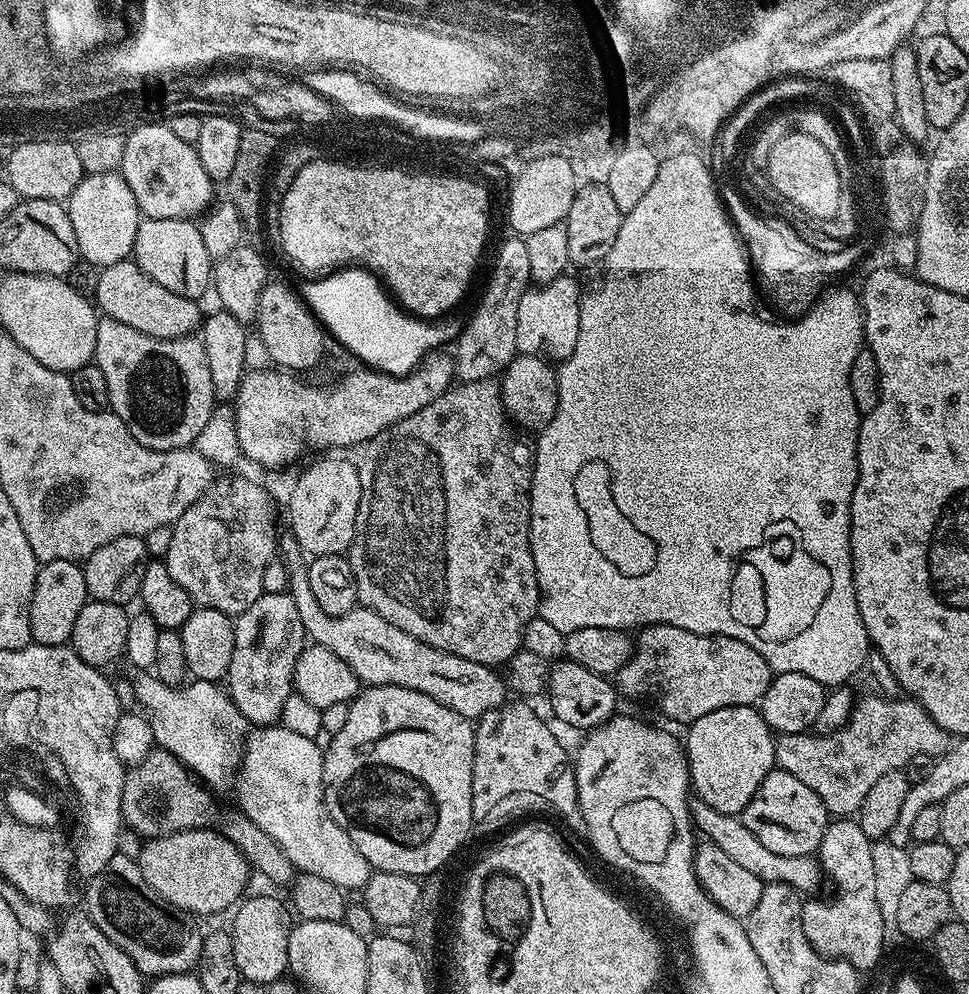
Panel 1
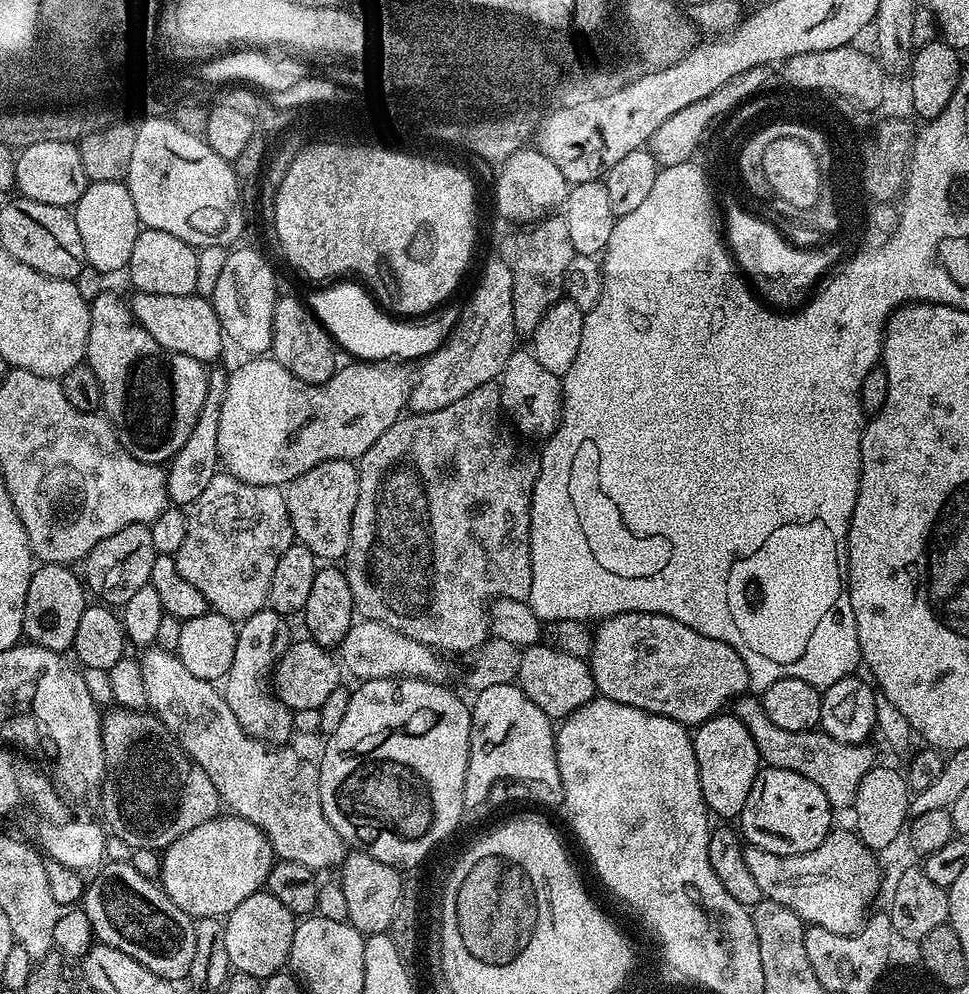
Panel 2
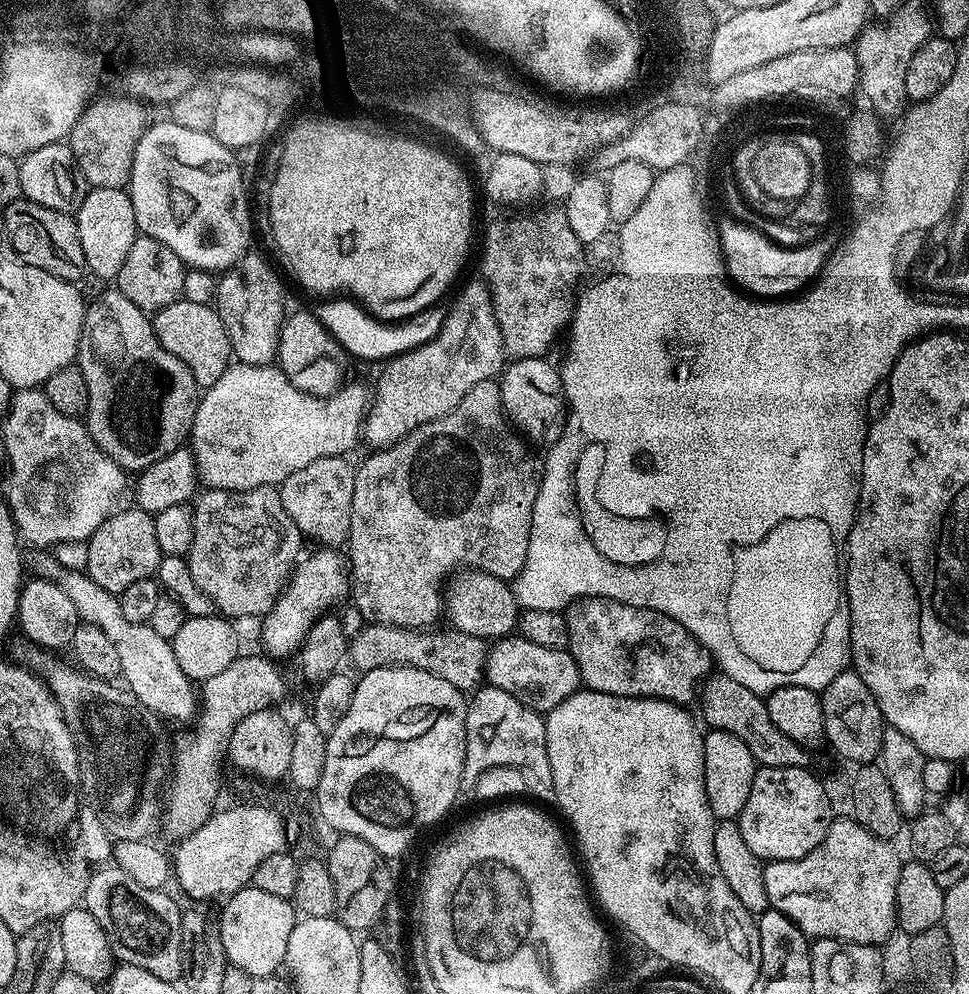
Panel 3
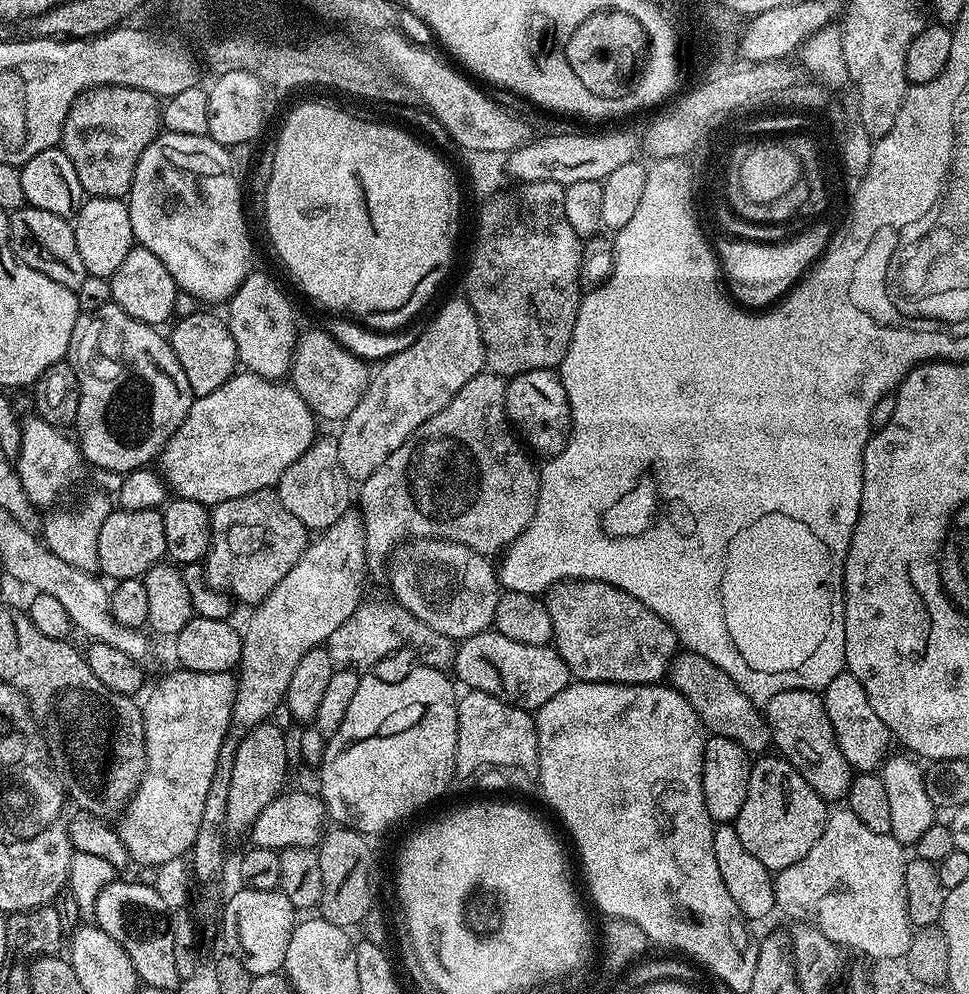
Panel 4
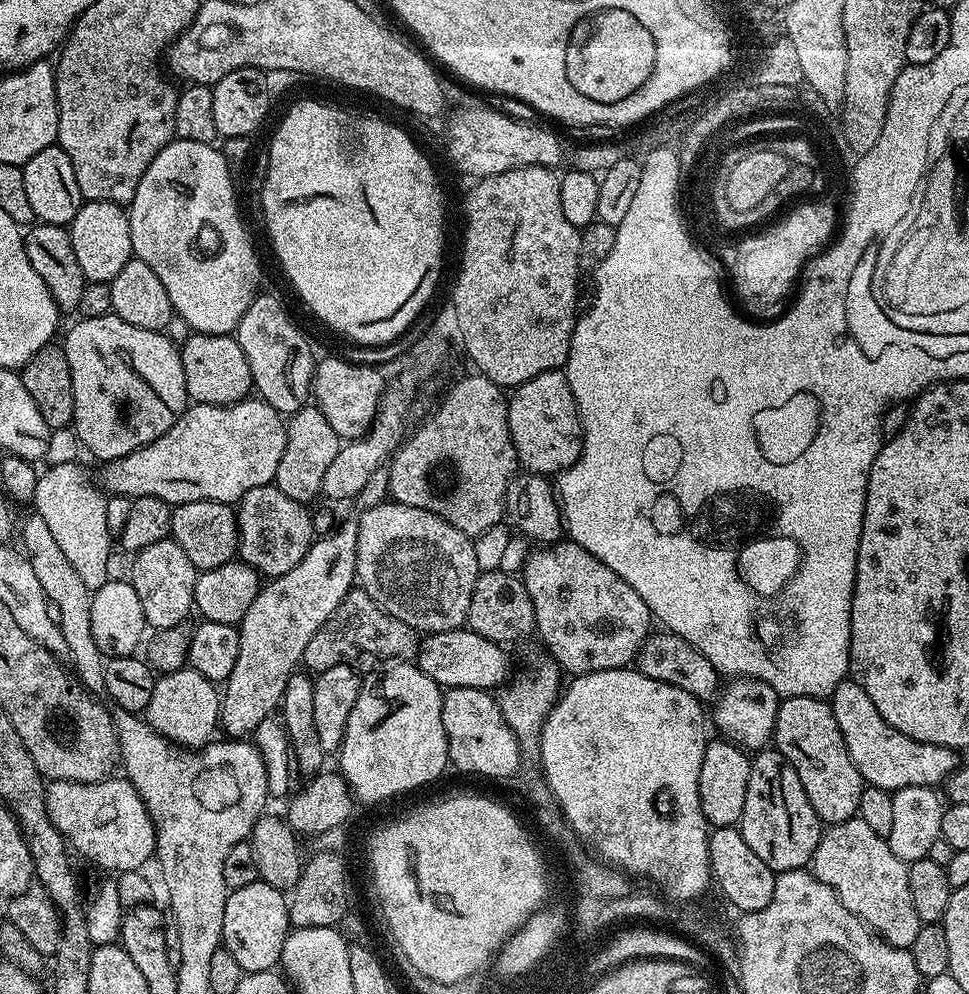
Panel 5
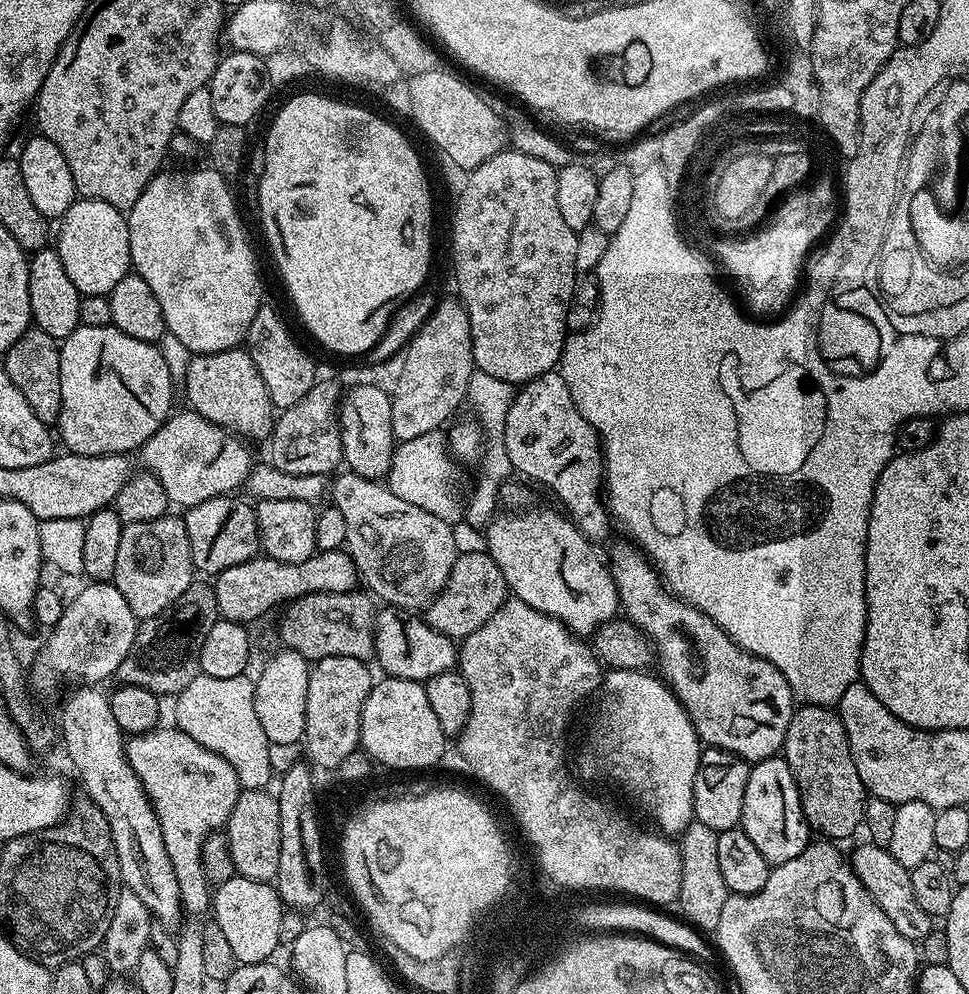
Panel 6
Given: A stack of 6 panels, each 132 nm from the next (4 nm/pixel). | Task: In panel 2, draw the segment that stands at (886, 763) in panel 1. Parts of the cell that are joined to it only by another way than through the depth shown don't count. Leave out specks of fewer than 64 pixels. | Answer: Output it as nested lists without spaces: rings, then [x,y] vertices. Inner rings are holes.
[[[752,694],[737,696],[731,705],[730,712],[731,715],[738,718],[738,722],[742,722],[742,726],[746,726],[746,730],[750,730],[750,738],[754,738],[761,761],[767,767],[794,770],[798,774],[802,774],[802,778],[810,778],[810,782],[814,782],[814,786],[818,786],[822,790],[822,794],[826,794],[826,798],[832,803],[833,809],[846,808],[848,810],[853,807],[855,794],[858,792],[862,778],[877,763],[878,758],[868,749],[867,743],[843,744],[834,738],[830,738],[822,730],[795,732],[794,730],[782,730],[782,726],[774,726],[774,722],[770,722],[770,718],[766,714],[763,703],[757,697],[755,700]]]

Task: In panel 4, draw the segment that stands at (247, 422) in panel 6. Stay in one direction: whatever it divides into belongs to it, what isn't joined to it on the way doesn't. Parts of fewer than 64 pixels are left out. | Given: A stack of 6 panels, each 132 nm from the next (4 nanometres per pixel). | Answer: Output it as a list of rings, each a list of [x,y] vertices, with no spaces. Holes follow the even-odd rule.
[[[197,310],[190,314],[190,318],[176,320],[171,328],[170,343],[178,362],[182,362],[182,370],[186,370],[193,397],[205,396],[218,390],[237,371],[238,357],[234,338],[221,317],[219,320],[212,312]]]

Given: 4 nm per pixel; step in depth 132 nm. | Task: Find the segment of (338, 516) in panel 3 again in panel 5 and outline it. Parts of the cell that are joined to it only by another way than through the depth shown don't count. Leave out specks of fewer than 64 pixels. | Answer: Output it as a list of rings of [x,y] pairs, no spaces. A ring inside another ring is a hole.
[[[312,402],[291,413],[286,427],[286,450],[282,450],[282,462],[278,462],[274,483],[282,494],[286,494],[286,498],[294,498],[299,504],[308,506],[316,495],[321,495],[326,470],[330,470],[330,462],[334,462],[342,441],[338,434],[334,434],[334,426],[326,422],[322,410],[318,410]]]

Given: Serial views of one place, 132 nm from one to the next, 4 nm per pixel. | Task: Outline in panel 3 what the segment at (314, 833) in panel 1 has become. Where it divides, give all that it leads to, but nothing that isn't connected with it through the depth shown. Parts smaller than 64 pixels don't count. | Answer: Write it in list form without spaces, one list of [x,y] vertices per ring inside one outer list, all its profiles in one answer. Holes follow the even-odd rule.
[[[40,554],[36,568],[43,579],[57,584],[70,598],[70,602],[74,602],[74,610],[78,610],[83,623],[98,626],[110,638],[118,654],[120,676],[125,680],[123,683],[127,691],[132,692],[138,702],[142,702],[142,706],[165,721],[190,720],[195,715],[198,694],[193,681],[182,674],[182,666],[178,666],[178,658],[174,658],[171,640],[162,638],[162,634],[154,631],[148,623],[129,622],[122,614],[119,595],[110,590],[102,590],[98,582],[88,577],[87,571],[64,568],[52,554]]]

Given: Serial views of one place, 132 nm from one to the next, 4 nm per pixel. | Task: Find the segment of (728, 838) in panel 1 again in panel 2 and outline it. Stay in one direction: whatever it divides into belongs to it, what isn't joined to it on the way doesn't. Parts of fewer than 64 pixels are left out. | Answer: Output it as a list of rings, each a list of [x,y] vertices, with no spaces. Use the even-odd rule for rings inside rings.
[[[852,830],[829,832],[822,846],[806,854],[783,856],[748,846],[744,857],[754,882],[758,882],[761,897],[786,906],[786,910],[794,910],[805,925],[825,928],[830,934],[853,936],[859,932],[870,915],[872,899],[880,888],[877,857]]]

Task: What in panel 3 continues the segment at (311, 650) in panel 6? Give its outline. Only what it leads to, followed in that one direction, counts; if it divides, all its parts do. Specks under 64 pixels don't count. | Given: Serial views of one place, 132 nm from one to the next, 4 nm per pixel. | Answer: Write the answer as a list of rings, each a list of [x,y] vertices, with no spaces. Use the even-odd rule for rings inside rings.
[[[368,624],[357,636],[353,635],[351,637],[347,659],[352,660],[353,666],[351,665],[351,667],[360,674],[375,668],[407,666],[409,668],[421,668],[430,674],[438,674],[442,678],[446,678],[446,682],[450,682],[450,686],[455,688],[461,690],[475,689],[484,680],[485,641],[474,634],[466,634],[455,630],[447,630],[448,632],[432,631],[436,630],[429,630],[427,627],[399,628],[398,626],[386,626],[385,624]]]

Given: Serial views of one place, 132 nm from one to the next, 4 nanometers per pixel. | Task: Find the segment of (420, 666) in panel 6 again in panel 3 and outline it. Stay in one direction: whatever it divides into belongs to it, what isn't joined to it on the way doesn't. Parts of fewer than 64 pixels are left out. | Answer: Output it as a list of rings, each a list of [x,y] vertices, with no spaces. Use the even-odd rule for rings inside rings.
[[[509,634],[493,644],[496,645],[487,649],[484,658],[484,680],[491,687],[514,694],[518,702],[538,713],[546,714],[554,710],[558,702],[566,702],[566,698],[581,687],[578,666],[565,649],[538,646],[538,642],[523,640],[518,634]]]

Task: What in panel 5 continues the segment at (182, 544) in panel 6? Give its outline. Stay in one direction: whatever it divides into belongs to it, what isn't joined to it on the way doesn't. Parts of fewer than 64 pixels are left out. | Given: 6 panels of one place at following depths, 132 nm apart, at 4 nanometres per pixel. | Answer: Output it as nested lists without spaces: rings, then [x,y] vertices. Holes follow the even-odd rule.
[[[174,539],[154,542],[154,546],[146,546],[135,553],[132,564],[130,583],[138,590],[138,599],[142,602],[142,614],[145,625],[149,629],[178,628],[185,622],[188,611],[193,611],[194,586],[198,569],[186,558],[186,550],[178,546]]]

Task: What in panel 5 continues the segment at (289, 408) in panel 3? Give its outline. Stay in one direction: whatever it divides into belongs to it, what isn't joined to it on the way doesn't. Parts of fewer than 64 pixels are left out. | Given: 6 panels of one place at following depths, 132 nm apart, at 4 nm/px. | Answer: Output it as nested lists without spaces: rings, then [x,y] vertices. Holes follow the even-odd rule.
[[[245,398],[236,404],[193,403],[162,438],[154,438],[154,442],[122,458],[107,461],[101,467],[104,469],[100,472],[99,483],[105,493],[113,496],[153,496],[173,506],[199,500],[235,505],[250,490],[275,481],[282,450],[286,450],[287,433],[285,417],[259,398]]]

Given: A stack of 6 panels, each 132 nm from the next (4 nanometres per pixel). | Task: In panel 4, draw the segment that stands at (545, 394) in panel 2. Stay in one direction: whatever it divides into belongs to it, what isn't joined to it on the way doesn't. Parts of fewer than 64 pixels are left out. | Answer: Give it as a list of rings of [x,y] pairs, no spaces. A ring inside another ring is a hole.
[[[543,368],[511,377],[506,384],[504,408],[513,429],[537,457],[551,458],[562,454],[572,435],[572,411],[566,390],[555,371]]]

